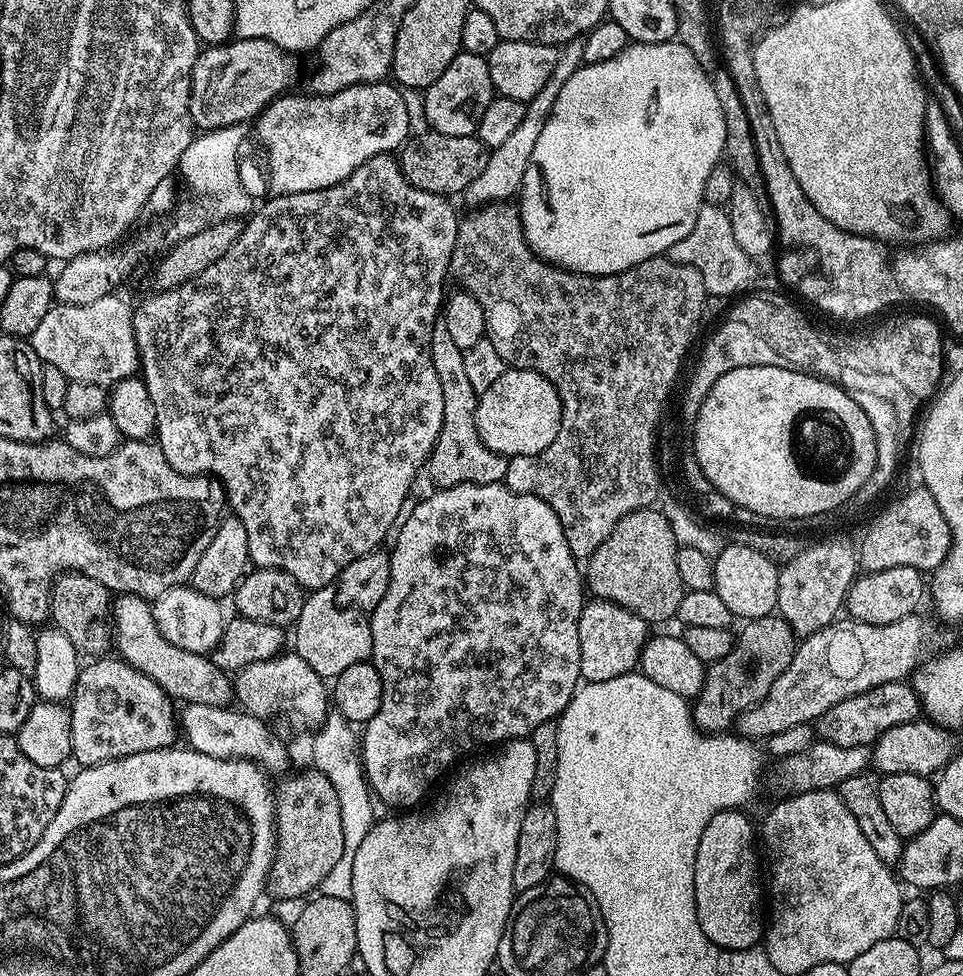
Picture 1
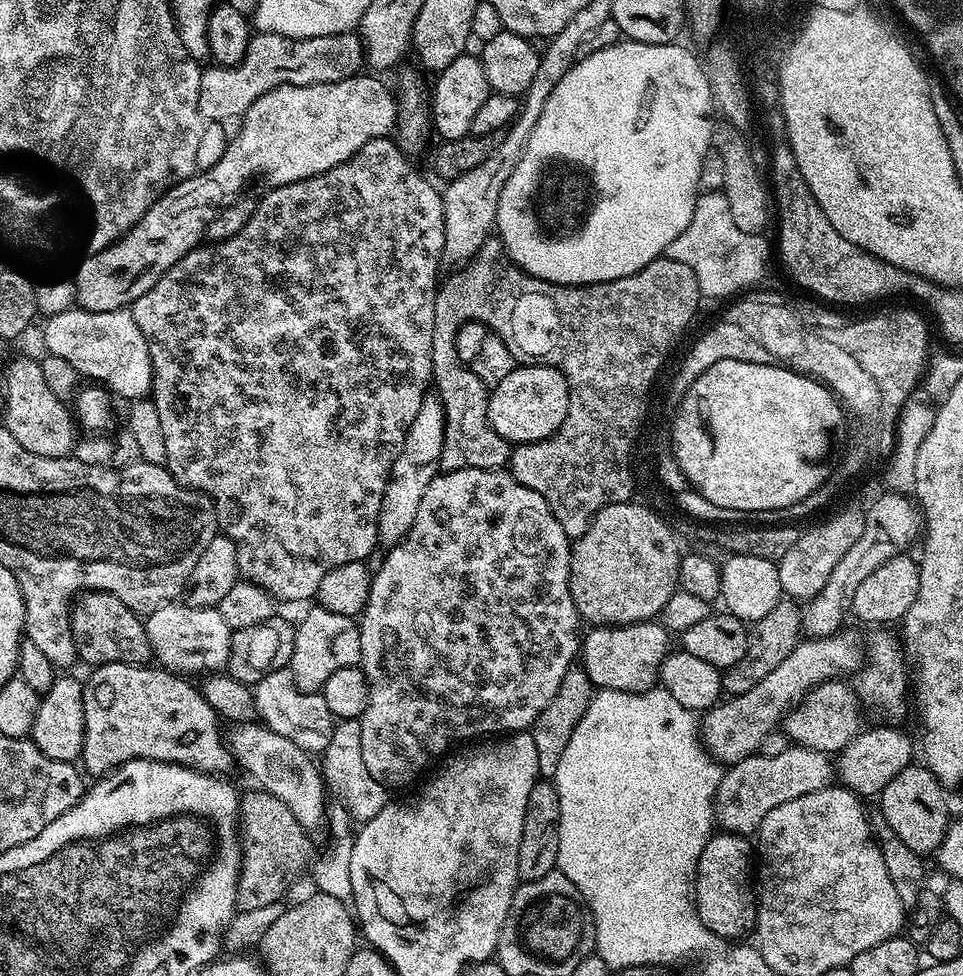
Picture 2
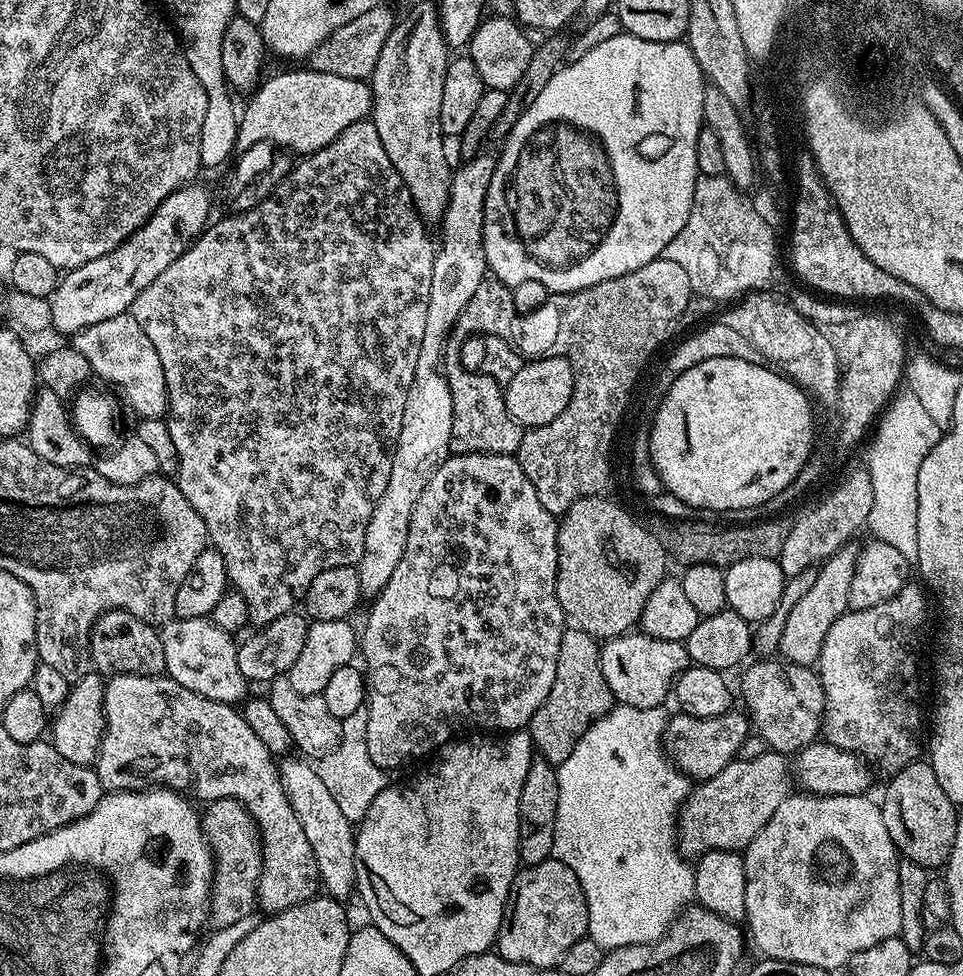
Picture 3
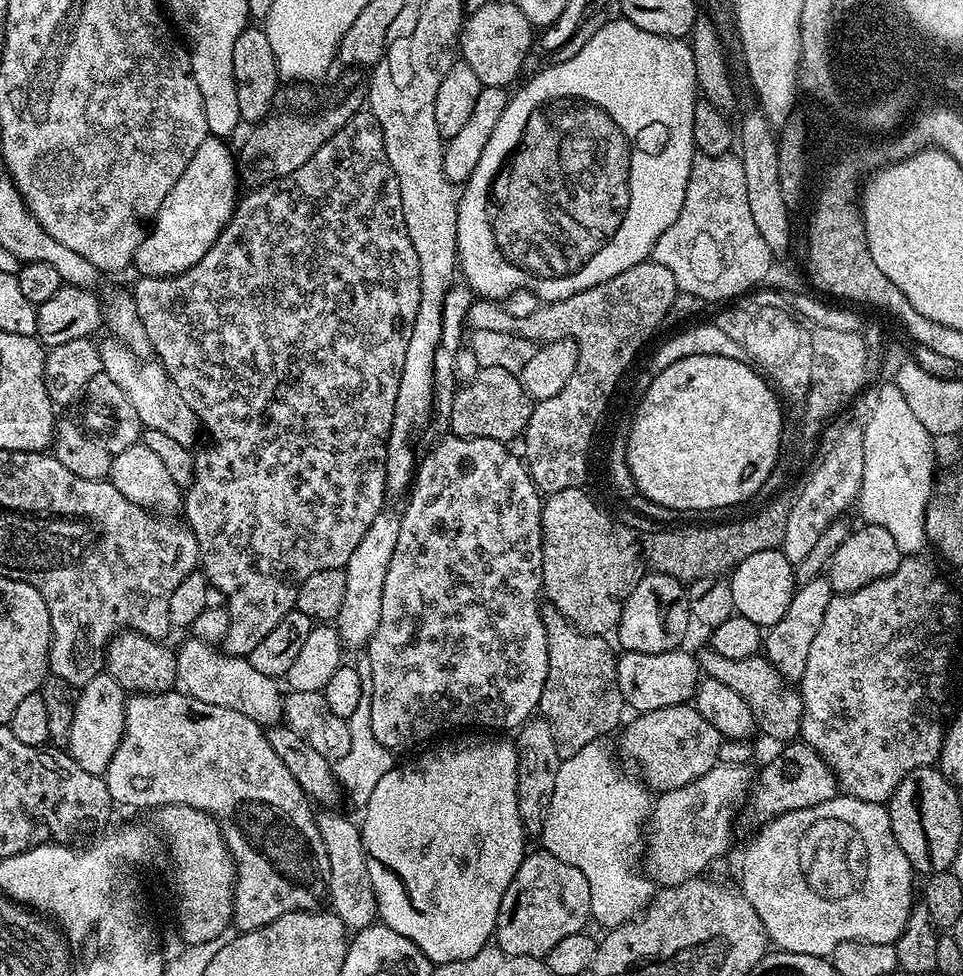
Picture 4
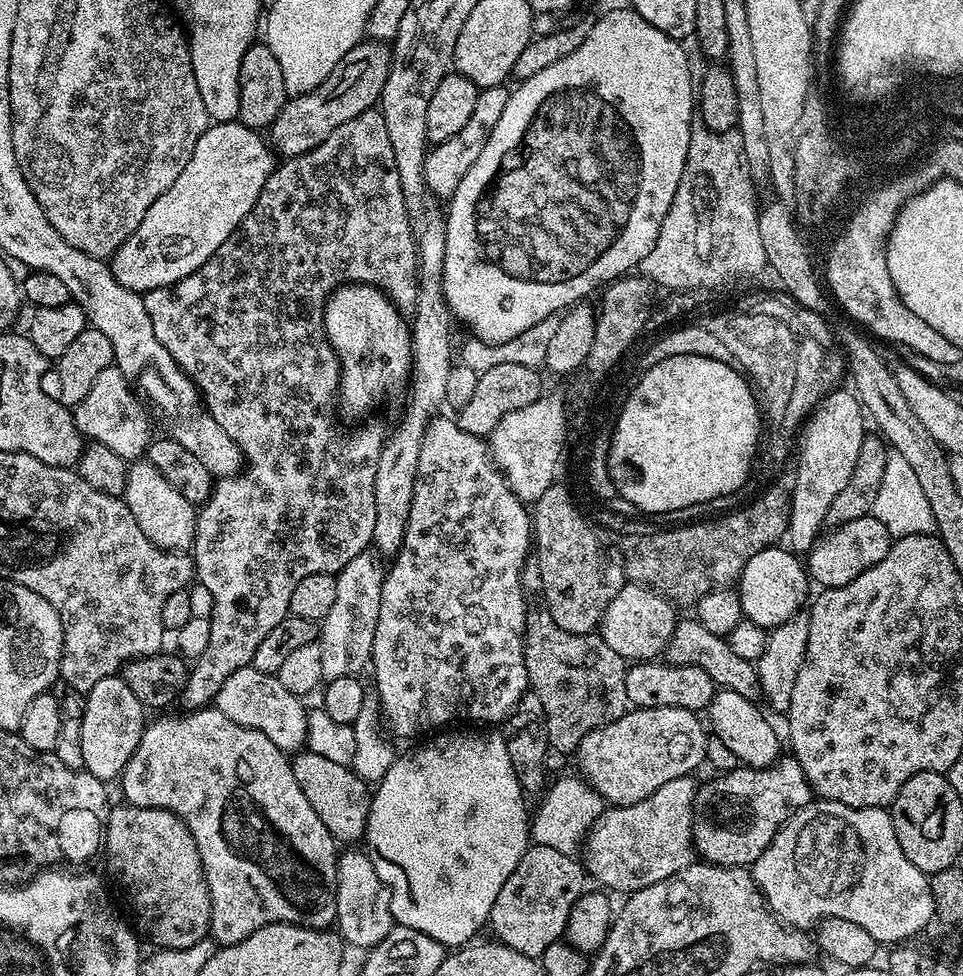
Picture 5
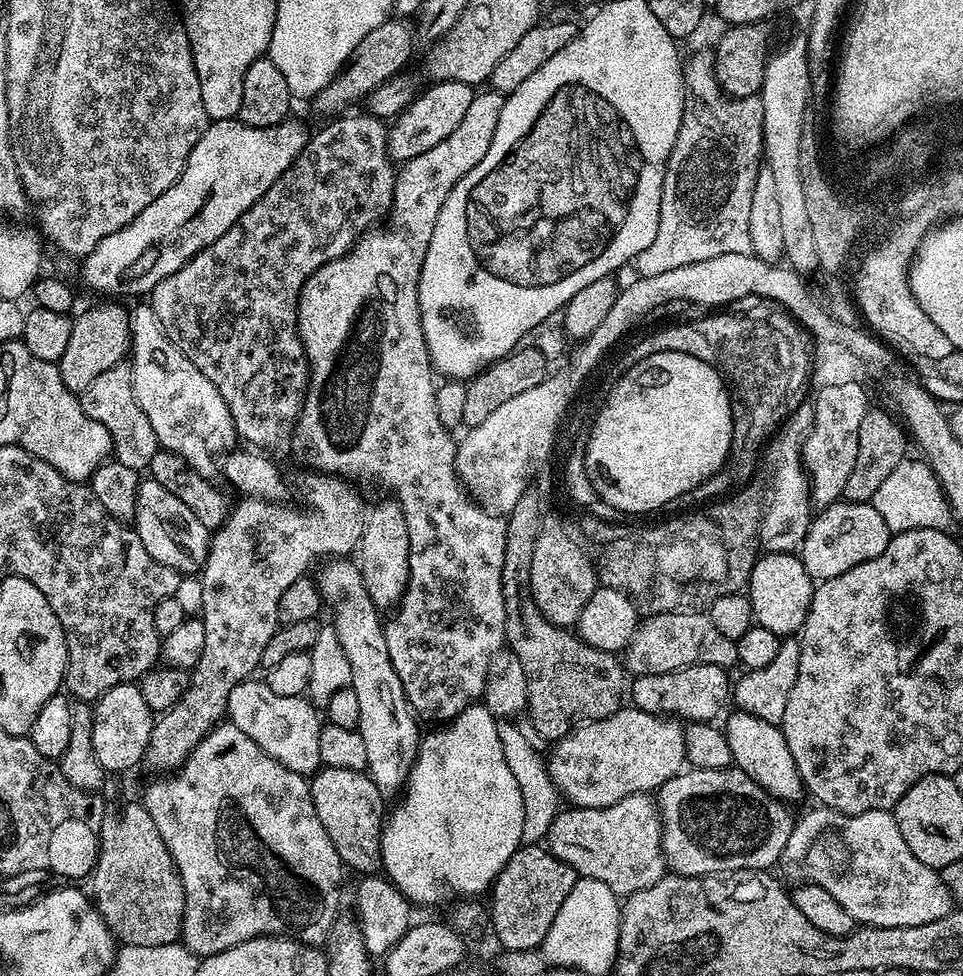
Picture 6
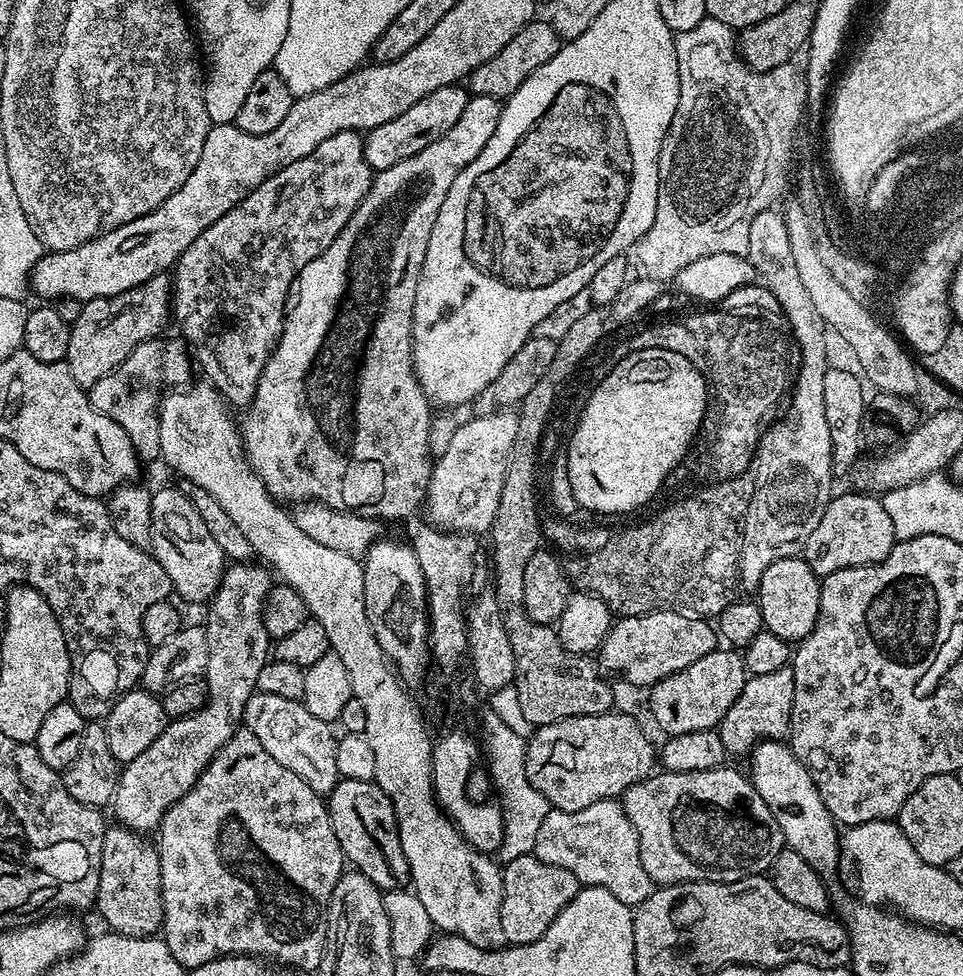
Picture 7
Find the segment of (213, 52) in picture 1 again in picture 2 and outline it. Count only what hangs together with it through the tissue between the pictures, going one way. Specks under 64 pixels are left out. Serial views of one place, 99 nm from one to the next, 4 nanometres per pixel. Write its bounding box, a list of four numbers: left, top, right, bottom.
[199,31,365,122]

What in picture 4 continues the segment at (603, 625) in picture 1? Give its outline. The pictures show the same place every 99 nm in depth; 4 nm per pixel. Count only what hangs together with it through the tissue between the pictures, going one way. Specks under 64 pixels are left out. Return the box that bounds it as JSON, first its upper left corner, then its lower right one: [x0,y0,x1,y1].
[616,651,702,714]

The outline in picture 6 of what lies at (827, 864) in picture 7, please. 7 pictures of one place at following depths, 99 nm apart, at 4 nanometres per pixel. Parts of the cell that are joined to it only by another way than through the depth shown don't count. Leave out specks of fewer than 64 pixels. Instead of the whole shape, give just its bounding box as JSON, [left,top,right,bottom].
[722,710,806,802]

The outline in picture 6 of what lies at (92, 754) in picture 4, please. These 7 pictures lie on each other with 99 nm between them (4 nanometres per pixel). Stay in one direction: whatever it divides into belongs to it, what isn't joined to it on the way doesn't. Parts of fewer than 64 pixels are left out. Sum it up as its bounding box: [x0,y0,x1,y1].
[92,683,154,773]

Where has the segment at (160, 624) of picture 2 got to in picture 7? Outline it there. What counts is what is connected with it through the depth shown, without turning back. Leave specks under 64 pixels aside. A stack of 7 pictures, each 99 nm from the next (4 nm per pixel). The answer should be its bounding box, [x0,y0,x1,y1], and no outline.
[242,690,341,797]

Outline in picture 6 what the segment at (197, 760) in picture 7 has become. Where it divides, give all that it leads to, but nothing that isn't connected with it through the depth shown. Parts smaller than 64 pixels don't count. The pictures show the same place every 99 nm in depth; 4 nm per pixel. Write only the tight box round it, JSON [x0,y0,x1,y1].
[144,470,366,770]

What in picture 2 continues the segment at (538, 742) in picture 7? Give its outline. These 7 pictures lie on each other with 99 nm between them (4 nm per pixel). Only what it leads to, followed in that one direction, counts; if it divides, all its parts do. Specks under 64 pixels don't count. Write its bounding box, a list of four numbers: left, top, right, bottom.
[699,631,862,766]

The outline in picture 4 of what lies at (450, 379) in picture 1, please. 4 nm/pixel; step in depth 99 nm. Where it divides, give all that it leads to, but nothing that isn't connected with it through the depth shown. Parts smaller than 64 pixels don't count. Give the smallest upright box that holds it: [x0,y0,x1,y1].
[446,367,534,442]

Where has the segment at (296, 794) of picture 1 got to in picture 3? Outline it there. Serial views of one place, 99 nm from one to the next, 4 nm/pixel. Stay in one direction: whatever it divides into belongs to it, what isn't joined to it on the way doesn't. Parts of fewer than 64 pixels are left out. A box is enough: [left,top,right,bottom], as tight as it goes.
[202,800,264,929]

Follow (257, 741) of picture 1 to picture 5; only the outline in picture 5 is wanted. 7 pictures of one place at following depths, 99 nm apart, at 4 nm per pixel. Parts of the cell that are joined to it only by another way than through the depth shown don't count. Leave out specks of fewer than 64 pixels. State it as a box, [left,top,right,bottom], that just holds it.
[335,851,394,950]

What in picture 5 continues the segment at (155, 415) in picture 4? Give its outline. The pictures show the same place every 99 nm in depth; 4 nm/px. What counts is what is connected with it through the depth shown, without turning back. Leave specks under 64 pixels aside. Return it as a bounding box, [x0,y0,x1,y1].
[138,366,244,477]

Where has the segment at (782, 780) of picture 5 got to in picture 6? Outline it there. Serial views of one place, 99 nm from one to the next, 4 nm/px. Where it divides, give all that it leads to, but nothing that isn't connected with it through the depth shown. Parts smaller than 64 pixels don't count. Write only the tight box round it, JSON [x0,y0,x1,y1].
[658,766,794,876]

